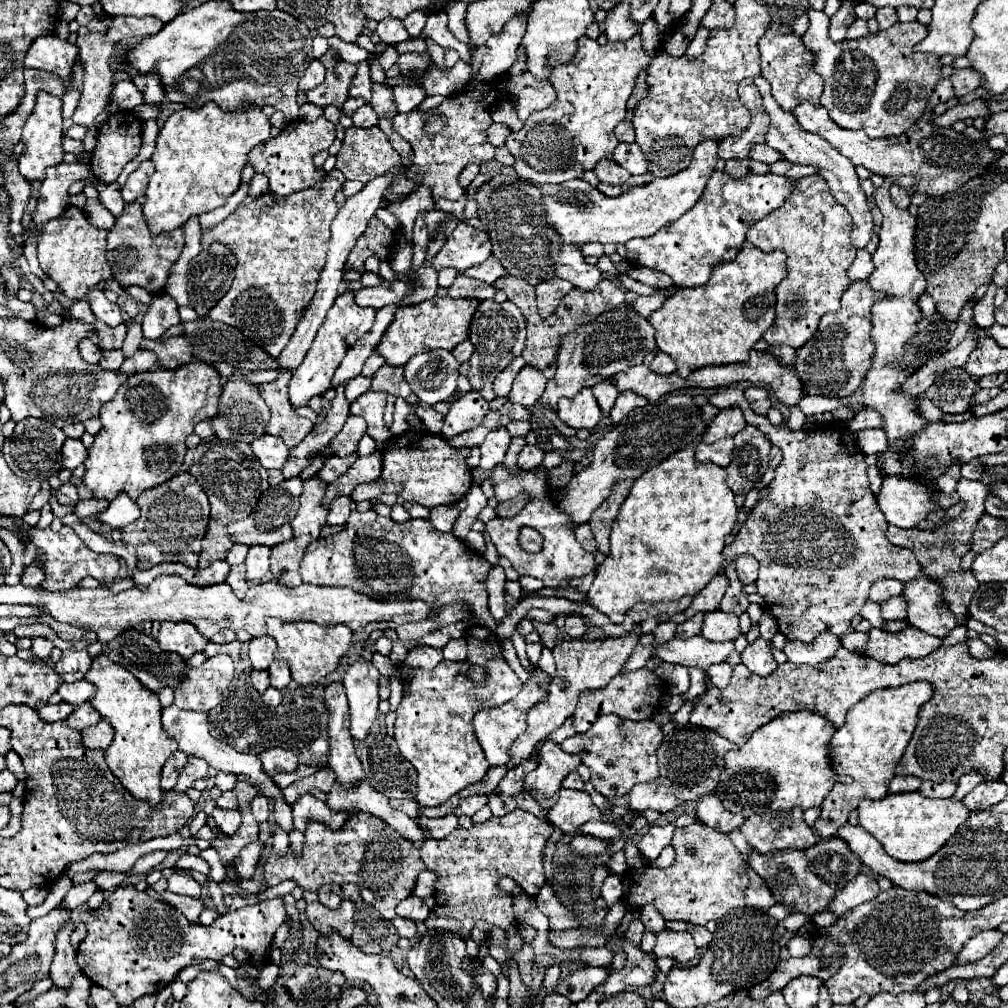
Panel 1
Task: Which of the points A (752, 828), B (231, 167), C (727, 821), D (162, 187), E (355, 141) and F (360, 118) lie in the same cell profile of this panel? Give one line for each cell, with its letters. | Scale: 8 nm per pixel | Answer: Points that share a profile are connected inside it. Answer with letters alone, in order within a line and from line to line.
A
B D
C
E
F

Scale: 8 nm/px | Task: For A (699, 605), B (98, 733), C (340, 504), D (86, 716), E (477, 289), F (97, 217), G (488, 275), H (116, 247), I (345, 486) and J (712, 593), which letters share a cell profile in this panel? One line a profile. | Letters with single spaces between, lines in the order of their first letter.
A J
B
C
D
E
F
G
H
I

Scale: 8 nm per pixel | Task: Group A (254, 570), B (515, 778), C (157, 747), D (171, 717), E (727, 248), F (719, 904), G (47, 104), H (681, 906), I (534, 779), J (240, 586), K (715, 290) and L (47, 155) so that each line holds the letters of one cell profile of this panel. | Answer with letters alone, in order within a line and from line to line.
A
B
C
D
E
F H
G L
I
J
K

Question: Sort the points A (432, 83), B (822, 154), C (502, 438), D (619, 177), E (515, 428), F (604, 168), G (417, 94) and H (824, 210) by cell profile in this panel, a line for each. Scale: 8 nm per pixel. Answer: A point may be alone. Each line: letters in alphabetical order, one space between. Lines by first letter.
A
B
C
D F
E
G
H

